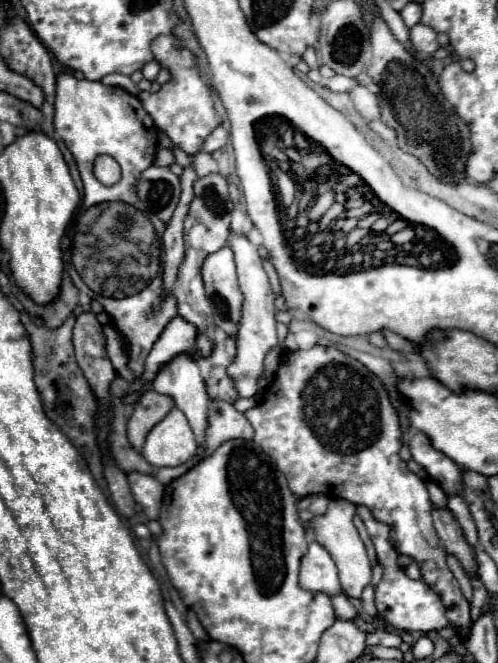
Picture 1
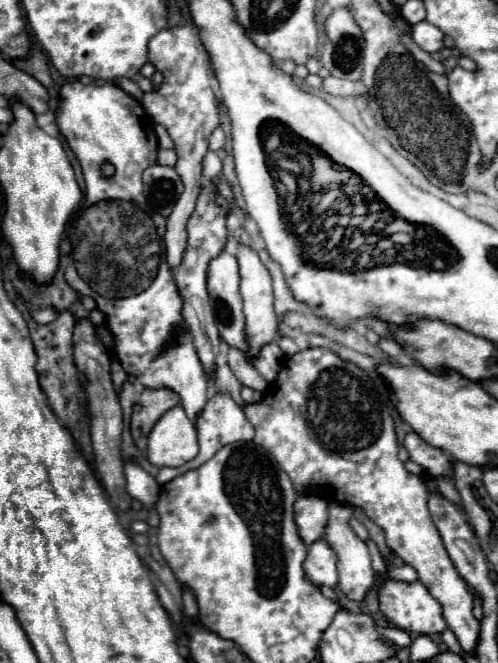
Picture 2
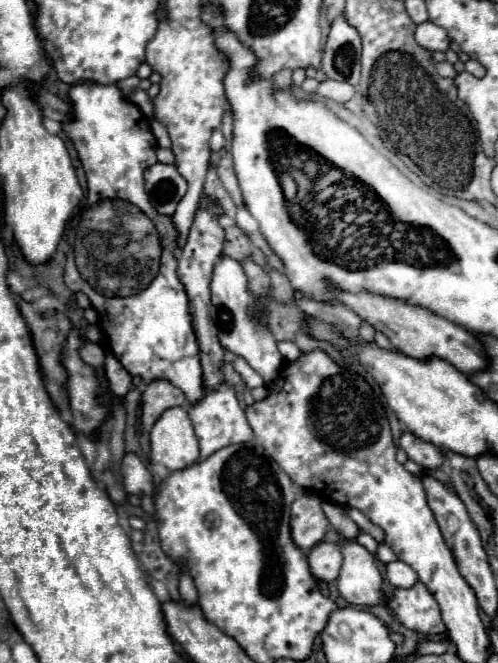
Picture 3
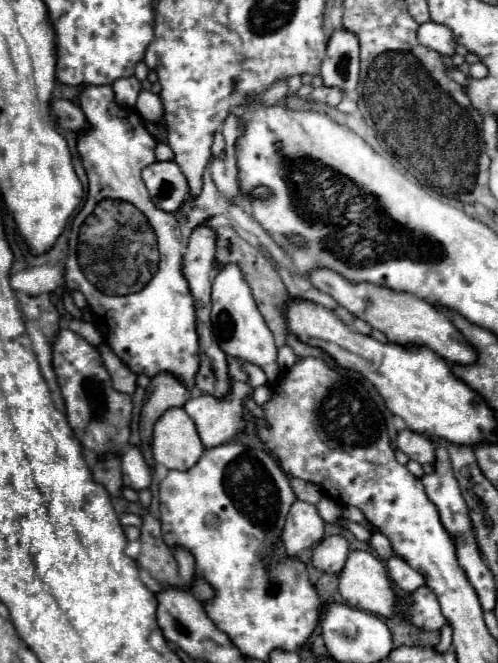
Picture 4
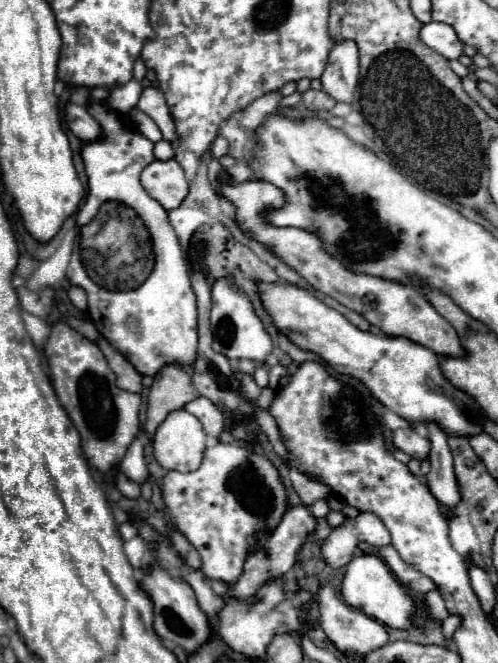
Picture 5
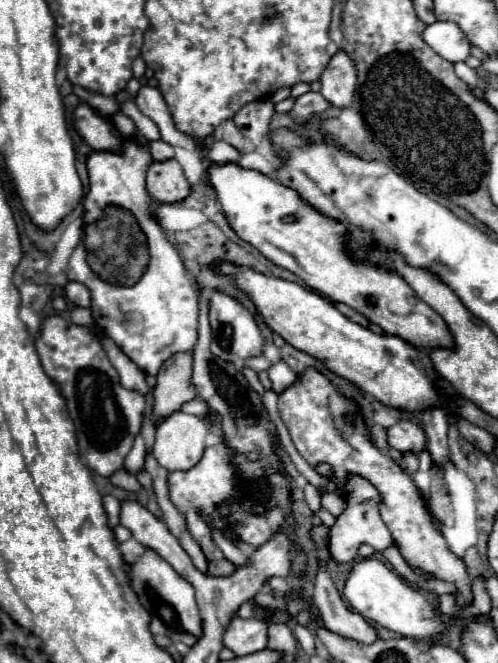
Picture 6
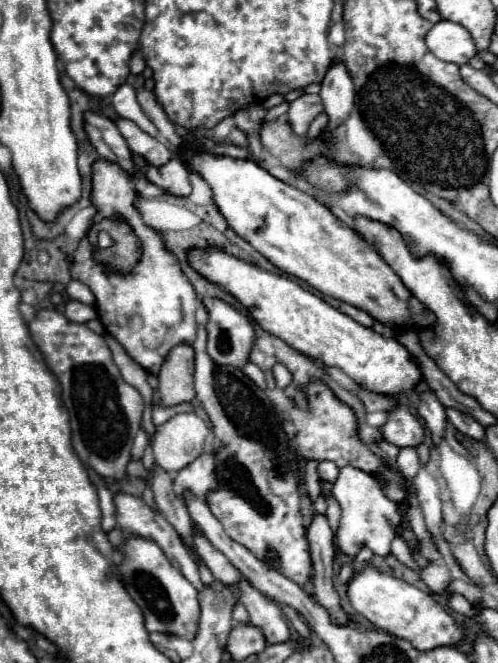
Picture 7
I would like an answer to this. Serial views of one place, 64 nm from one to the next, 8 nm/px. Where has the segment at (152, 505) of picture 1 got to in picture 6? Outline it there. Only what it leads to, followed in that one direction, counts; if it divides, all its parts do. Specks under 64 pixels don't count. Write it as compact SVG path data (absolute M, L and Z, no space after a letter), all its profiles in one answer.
M138 434L136 440L134 440L134 446L130 450L130 454L126 456L126 464L124 468L128 472L134 472L134 470L140 470L144 466L144 456L146 456L146 446L144 446L144 438Z

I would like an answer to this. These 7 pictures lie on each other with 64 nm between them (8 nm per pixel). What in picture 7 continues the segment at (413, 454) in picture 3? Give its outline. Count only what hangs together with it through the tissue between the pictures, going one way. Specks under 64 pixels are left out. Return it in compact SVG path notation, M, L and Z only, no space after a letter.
M398 404L388 412L388 420L380 430L384 440L396 444L398 448L416 448L424 440L424 428L420 420L414 414L410 414L408 406L404 404Z

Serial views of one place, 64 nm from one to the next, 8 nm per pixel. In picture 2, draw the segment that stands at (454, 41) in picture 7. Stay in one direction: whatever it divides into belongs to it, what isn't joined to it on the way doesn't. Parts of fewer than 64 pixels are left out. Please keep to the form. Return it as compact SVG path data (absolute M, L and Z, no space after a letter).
M426 20L412 26L412 40L424 50L424 52L438 52L444 48L444 34L434 24L428 24Z

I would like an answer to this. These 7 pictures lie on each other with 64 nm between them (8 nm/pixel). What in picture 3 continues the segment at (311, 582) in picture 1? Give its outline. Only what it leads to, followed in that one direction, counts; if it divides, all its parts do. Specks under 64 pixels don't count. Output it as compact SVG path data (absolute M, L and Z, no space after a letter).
M320 542L308 554L308 566L318 580L336 580L342 566L342 550L338 542Z

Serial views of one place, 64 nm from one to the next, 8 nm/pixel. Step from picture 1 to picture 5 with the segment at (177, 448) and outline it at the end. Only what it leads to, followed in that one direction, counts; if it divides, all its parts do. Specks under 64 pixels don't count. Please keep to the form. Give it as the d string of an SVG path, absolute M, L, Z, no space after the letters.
M186 410L170 412L154 434L154 458L166 470L196 470L204 458L204 448L206 432L200 420Z

